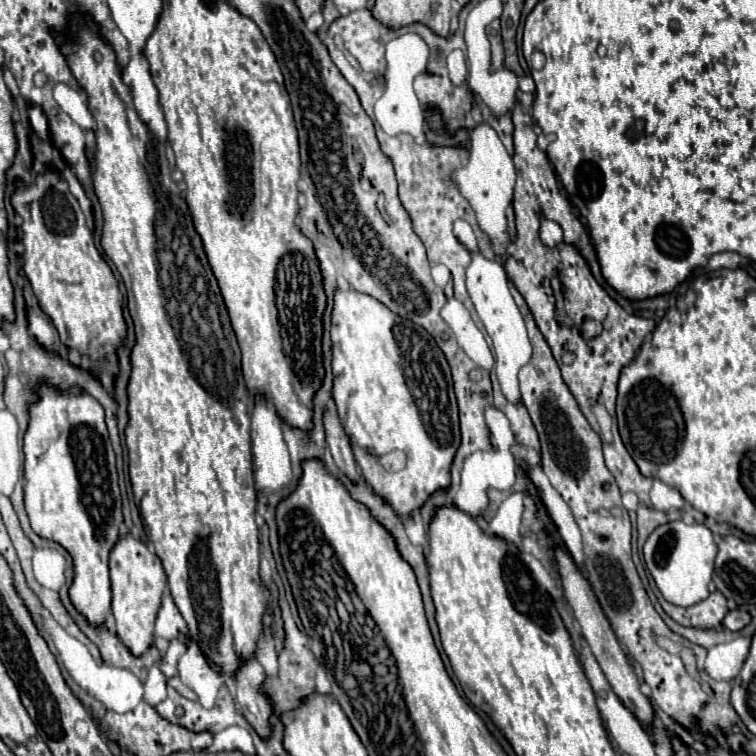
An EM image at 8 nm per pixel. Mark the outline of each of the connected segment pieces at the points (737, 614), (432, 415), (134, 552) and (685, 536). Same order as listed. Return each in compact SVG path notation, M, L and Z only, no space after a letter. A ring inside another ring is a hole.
M744 609L728 611L726 617L724 617L724 621L722 621L722 625L724 625L726 629L730 629L730 631L740 631L740 629L746 627L748 623L750 623L750 615L748 615L748 611L744 611Z
M334 289L330 339L334 375L332 397L336 401L342 427L350 437L356 463L368 485L372 485L372 489L376 489L376 493L382 497L388 497L392 509L396 509L396 513L402 517L412 509L418 509L432 491L450 485L450 465L460 445L458 405L452 391L450 365L424 327L414 323L412 335L412 321L402 319L372 295L354 289ZM394 449L404 451L408 455L408 463L402 471L392 473L380 465L380 455Z
M122 533L110 551L110 579L112 579L112 615L118 637L132 649L132 653L144 653L154 639L154 619L162 603L166 589L166 577L158 555L154 555L146 543L132 533Z
M680 519L668 525L660 525L660 529L654 529L644 543L646 567L652 573L656 587L660 589L666 601L680 607L690 607L710 595L708 585L712 581L716 551L718 549L712 531L706 525L700 523L686 525Z

